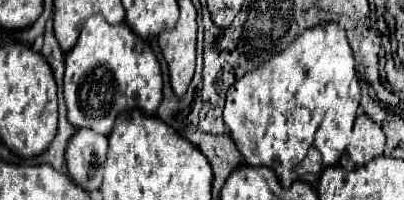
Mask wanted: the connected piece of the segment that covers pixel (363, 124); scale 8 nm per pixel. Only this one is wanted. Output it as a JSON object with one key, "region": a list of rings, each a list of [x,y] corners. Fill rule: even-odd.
{"region":[[[357,115],[353,123],[353,135],[347,147],[357,147],[363,153],[365,161],[371,161],[383,155],[385,147],[385,133],[379,123],[369,119],[367,115]]]}

